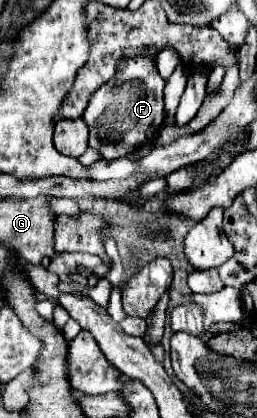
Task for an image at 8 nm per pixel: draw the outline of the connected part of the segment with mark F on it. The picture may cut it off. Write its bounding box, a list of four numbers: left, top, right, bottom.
[82,57,164,157]

